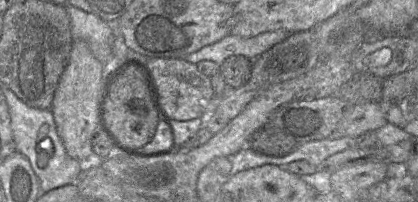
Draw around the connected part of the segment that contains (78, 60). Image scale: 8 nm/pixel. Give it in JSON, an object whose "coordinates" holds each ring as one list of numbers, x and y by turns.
{"coordinates":[[74,40,69,62,55,91,51,111,56,130,67,154,87,165,96,161,92,151,92,139,100,128,98,101,106,76,114,60,108,66,100,62,84,40]]}

